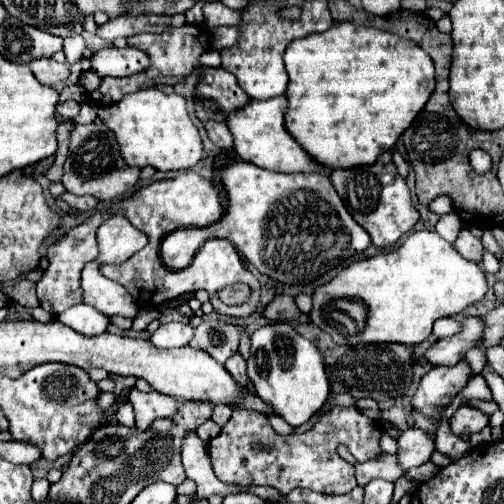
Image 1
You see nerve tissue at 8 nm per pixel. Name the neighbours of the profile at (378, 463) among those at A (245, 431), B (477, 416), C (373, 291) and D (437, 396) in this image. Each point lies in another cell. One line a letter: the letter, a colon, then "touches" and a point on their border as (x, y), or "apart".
A: touches (354, 459)
B: apart
C: apart
D: apart

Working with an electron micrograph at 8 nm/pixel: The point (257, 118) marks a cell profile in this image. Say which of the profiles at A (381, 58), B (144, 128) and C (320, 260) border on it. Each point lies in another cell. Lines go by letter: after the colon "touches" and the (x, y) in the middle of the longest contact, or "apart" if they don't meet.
A: touches (297, 139)
B: apart
C: touches (278, 171)

